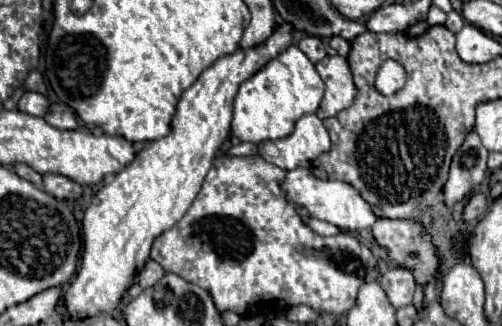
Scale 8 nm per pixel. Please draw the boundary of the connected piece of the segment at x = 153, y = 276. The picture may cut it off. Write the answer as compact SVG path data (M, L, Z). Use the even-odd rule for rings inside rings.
M148 261L146 267L138 273L138 283L146 289L146 287L156 285L162 277L164 277L164 269L156 261Z

